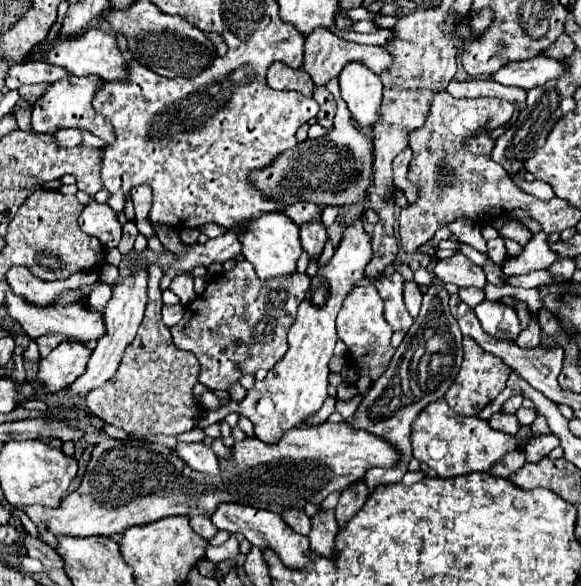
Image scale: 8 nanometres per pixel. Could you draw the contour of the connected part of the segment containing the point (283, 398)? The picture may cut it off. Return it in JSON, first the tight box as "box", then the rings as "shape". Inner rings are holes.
{"box":[220,218,372,444],"shape":[[[364,218],[354,220],[346,226],[334,256],[318,268],[316,276],[310,280],[310,290],[300,302],[296,322],[288,330],[288,352],[286,356],[268,372],[268,376],[246,392],[242,402],[230,402],[220,410],[234,410],[246,416],[254,424],[254,434],[270,444],[276,442],[286,430],[302,424],[304,418],[316,414],[324,400],[328,398],[328,362],[334,352],[336,336],[336,316],[342,308],[344,298],[350,294],[354,284],[364,276],[366,264],[372,260],[372,234],[364,230]]]}

